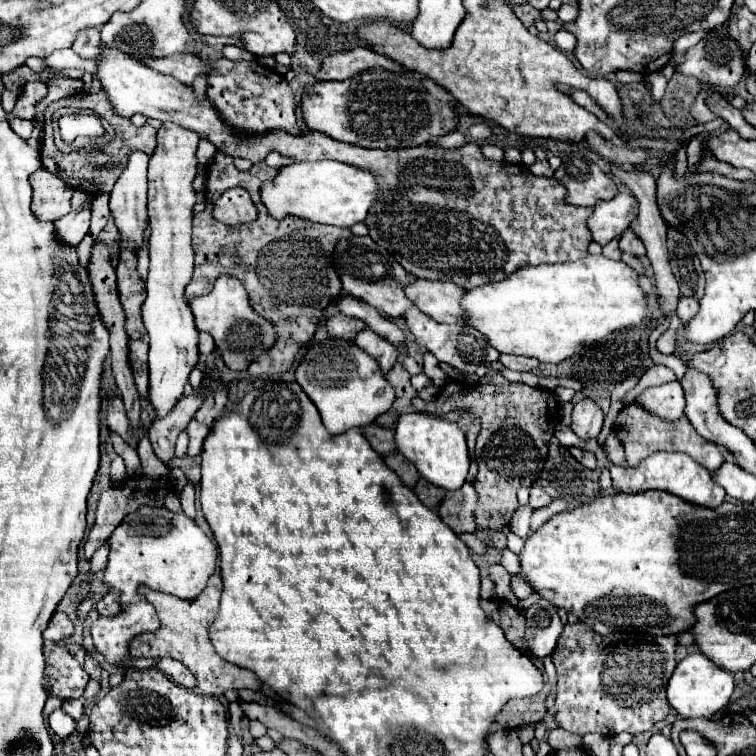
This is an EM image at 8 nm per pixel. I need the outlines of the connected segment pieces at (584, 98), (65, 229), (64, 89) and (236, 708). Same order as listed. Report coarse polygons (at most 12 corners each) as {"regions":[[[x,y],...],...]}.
{"regions":[[[566,89],[572,99],[590,109],[600,119],[606,119],[604,111],[584,93],[576,89]],[[94,195],[56,221],[62,241],[76,247],[90,227]],[[52,77],[44,101],[52,103],[82,91],[82,81]],[[238,701],[228,705],[230,725],[236,735],[252,743],[248,719]]]}

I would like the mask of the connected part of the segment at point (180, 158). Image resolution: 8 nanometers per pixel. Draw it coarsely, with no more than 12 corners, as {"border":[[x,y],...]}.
{"border":[[158,129],[148,165],[150,405],[198,363],[184,299],[200,135]]}

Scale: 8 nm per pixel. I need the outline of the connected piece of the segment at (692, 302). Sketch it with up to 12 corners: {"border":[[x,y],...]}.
{"border":[[680,297],[678,317],[686,325],[698,311],[694,297]]}

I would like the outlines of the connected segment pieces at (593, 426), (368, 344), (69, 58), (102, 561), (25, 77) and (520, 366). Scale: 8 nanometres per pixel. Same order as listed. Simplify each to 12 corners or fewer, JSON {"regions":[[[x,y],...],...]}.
{"regions":[[[596,401],[574,405],[570,429],[580,439],[598,437],[604,415]],[[372,329],[354,339],[364,353],[374,357],[382,375],[398,359],[398,349]],[[72,49],[54,51],[44,59],[52,69],[76,67],[96,73],[92,59],[80,59]],[[110,541],[90,559],[90,577],[106,569]],[[26,65],[2,75],[4,87],[18,91],[38,75]],[[500,355],[504,367],[514,371],[532,371],[536,359],[518,355]]]}

